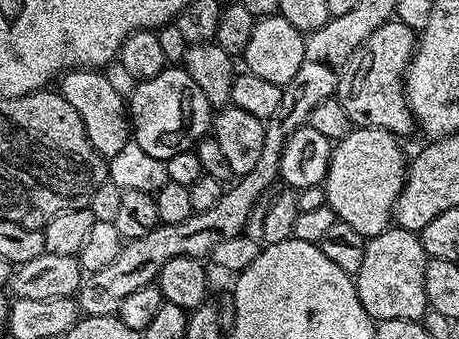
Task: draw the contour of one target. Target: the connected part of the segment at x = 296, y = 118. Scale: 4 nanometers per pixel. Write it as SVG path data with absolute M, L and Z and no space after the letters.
M339 31L339 41L325 41L327 45L313 45L313 47L307 43L305 45L305 57L301 60L297 74L293 77L293 81L289 81L287 86L283 88L279 111L273 113L271 119L266 120L265 146L261 148L261 161L257 161L256 167L247 175L236 178L224 190L221 201L217 201L217 205L213 209L196 211L185 221L177 221L177 225L160 223L159 227L153 229L153 233L148 233L146 237L126 240L121 253L117 253L115 260L106 269L97 269L84 278L83 284L79 286L77 292L80 312L83 315L116 314L119 310L119 303L125 301L125 297L129 297L129 293L133 293L137 289L145 289L145 285L155 283L158 280L165 261L173 261L173 257L203 259L210 256L211 251L217 249L217 245L221 245L221 241L229 241L233 237L244 234L247 230L249 217L253 213L253 205L257 205L259 198L280 182L279 170L281 169L281 155L285 141L289 141L289 137L293 137L293 133L297 129L307 126L309 113L313 113L313 109L317 109L317 105L321 105L321 101L332 98L338 92L339 79L343 76L343 67L351 60L354 51L365 41L369 41L369 37L368 35L361 35L361 31Z

